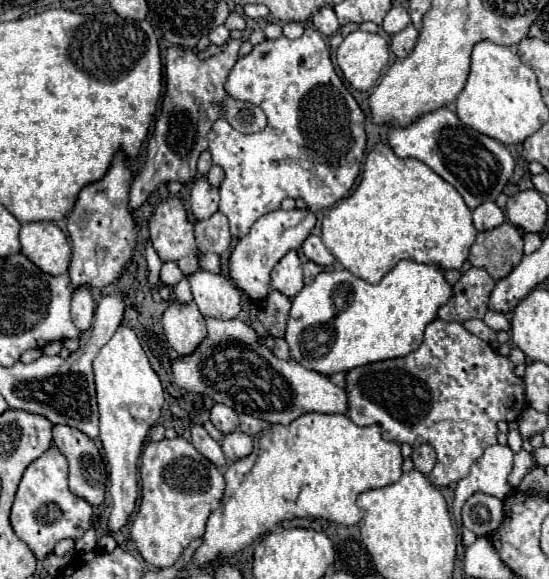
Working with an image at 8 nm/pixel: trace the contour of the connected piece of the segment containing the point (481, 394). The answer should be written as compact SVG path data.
M435 319L425 329L423 347L405 357L377 361L345 373L347 391L347 415L353 423L379 425L387 441L409 443L411 447L429 443L437 453L437 463L429 481L435 487L445 487L463 479L469 467L483 455L487 445L497 443L497 423L515 421L525 409L525 381L515 375L515 363L491 349L489 343L469 333L461 323L449 323Z

